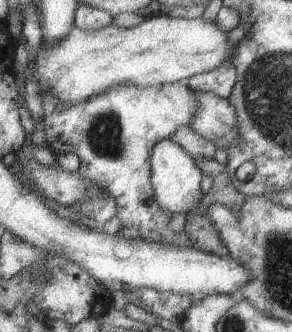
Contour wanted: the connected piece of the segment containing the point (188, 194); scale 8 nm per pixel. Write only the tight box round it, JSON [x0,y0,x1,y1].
[150,138,203,214]

